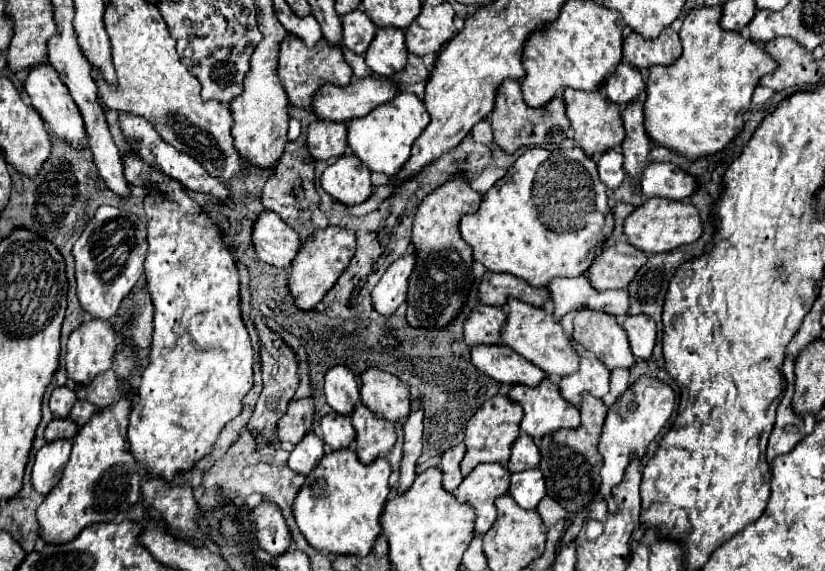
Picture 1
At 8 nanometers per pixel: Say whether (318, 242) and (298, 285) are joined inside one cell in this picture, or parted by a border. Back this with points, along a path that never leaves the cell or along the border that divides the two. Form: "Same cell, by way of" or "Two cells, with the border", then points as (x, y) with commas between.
Same cell, by way of (311, 262)

